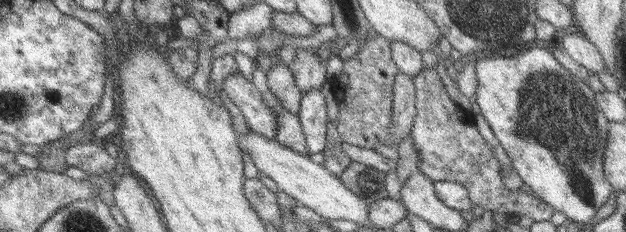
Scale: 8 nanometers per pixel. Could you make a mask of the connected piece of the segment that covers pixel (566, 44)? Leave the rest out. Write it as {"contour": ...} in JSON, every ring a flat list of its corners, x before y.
{"contour":[[558,32,556,41,558,46,577,65,584,67,587,71,597,74,603,73,606,69,606,65,603,63,601,55,598,54,597,48,580,34,566,35,563,32]]}

